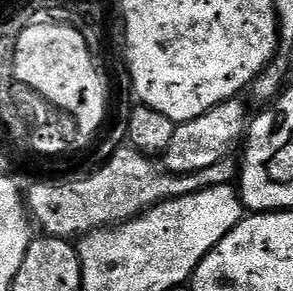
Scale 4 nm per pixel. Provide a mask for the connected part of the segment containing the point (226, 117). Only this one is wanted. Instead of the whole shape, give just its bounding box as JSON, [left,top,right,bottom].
[163,97,247,174]

